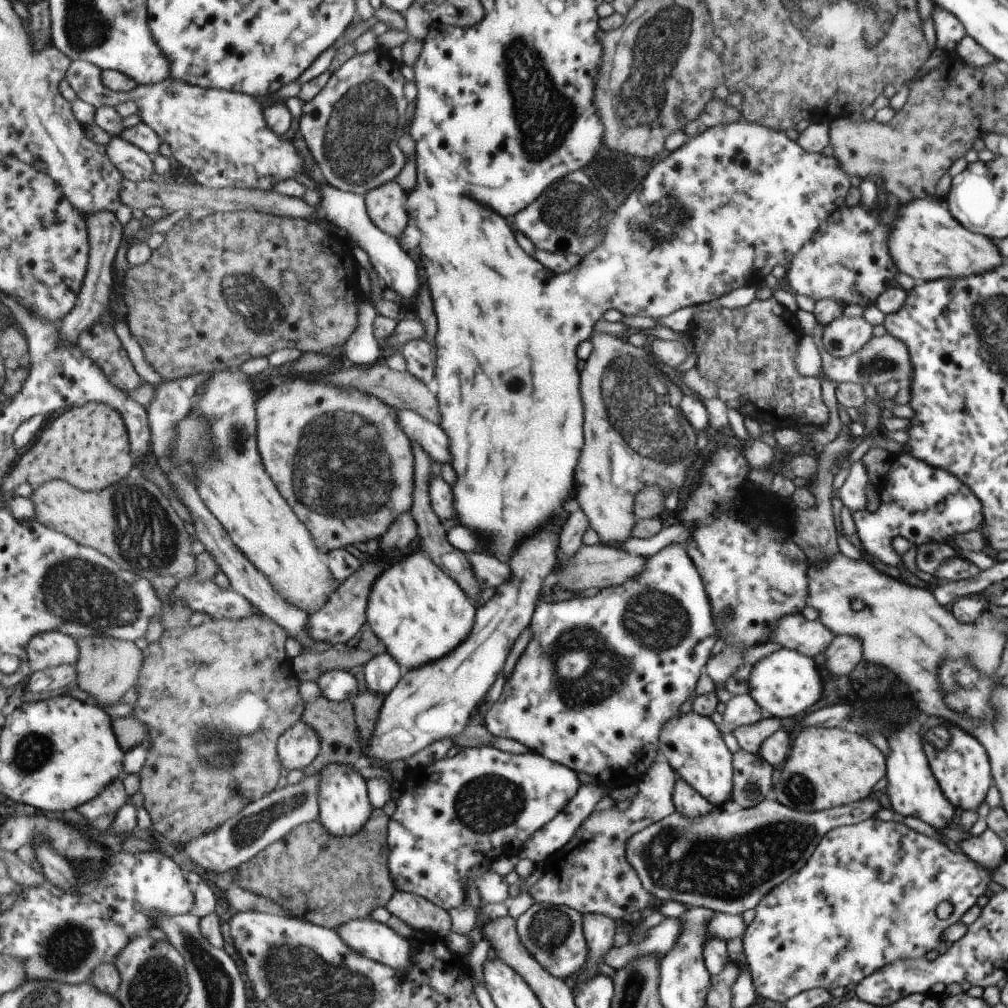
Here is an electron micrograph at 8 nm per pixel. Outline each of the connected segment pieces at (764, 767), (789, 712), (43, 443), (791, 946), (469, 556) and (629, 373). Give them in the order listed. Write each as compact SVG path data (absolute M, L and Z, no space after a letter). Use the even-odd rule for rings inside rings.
M741 749L733 753L733 801L742 809L757 806L772 789L772 769L758 754Z
M793 650L771 652L761 660L751 663L751 673L748 676L748 694L757 702L761 713L778 719L789 719L797 714L805 713L811 708L817 698L821 698L823 682L819 678L819 670L811 658L804 654L795 654Z
M87 402L63 411L44 427L37 442L5 477L1 491L13 492L25 482L37 490L55 479L69 481L85 491L101 491L119 484L135 470L131 451L128 425L121 413L105 402Z
M871 817L854 825L833 828L820 840L804 866L789 876L788 879L785 879L783 883L772 888L760 900L760 903L753 908L754 917L745 927L745 932L743 932L739 942L746 956L747 969L754 990L763 998L769 998L773 1002L784 1002L801 991L811 989L823 989L830 992L834 988L844 988L849 991L854 990L856 984L865 976L871 975L875 970L879 971L881 966L885 966L885 964L889 964L893 960L921 958L927 951L935 950L939 946L944 929L955 924L963 916L963 912L967 912L977 902L977 898L987 890L987 886L991 882L991 874L993 874L992 870L983 868L980 862L969 860L965 853L951 852L937 838L929 838L929 836L913 831L908 821L901 823L893 821L879 822L879 819ZM939 902L949 902L952 906L949 917L943 920L937 918L937 914L935 914L935 908L937 908Z
M466 552L465 558L471 564L471 572L481 589L495 589L511 578L511 571L505 560L496 558L488 552Z
M594 333L590 342L591 354L579 374L585 442L575 466L573 497L581 512L587 516L589 527L597 533L600 543L619 550L633 538L633 528L638 521L636 495L641 488L657 484L666 497L689 480L689 468L693 468L693 463L702 461L702 458L697 454L698 430L686 422L684 412L678 407L681 390L658 371L649 346L635 347L628 339L621 340L621 336L603 333Z

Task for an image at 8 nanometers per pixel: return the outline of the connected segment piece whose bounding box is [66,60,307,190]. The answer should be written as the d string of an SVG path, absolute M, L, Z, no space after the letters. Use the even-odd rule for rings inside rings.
M75 60L71 67L69 67L68 75L66 80L70 83L70 86L75 91L78 98L83 99L85 102L92 104L95 108L101 108L103 106L107 107L117 107L119 104L123 104L127 101L133 101L139 106L139 117L140 120L149 124L153 130L157 131L157 134L162 138L163 141L167 142L171 146L174 158L185 168L188 168L190 173L196 178L196 181L203 186L209 187L210 189L224 189L224 188L255 188L263 190L274 190L277 184L285 180L292 178L297 178L297 174L307 173L307 168L305 168L305 157L301 156L300 152L297 152L296 144L293 144L291 139L285 140L283 136L273 132L272 128L269 128L268 120L265 120L265 103L256 97L249 96L248 94L241 92L233 92L229 90L217 89L217 88L203 88L201 86L189 84L187 82L178 81L175 79L165 79L163 82L157 84L149 85L139 85L135 90L131 92L113 92L109 88L105 88L103 84L103 71L89 61Z

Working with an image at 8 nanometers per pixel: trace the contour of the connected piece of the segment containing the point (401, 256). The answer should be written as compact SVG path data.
M325 180L323 183L317 182L317 189L321 194L319 207L322 214L330 223L346 230L349 248L357 247L367 254L380 282L385 289L391 288L396 293L397 301L404 298L410 303L415 303L420 296L421 288L417 264L409 253L401 249L398 239L387 236L369 220L365 199L362 196L339 190Z

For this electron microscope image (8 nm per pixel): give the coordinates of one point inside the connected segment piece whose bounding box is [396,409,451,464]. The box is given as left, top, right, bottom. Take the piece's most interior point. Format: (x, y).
(429, 436)

